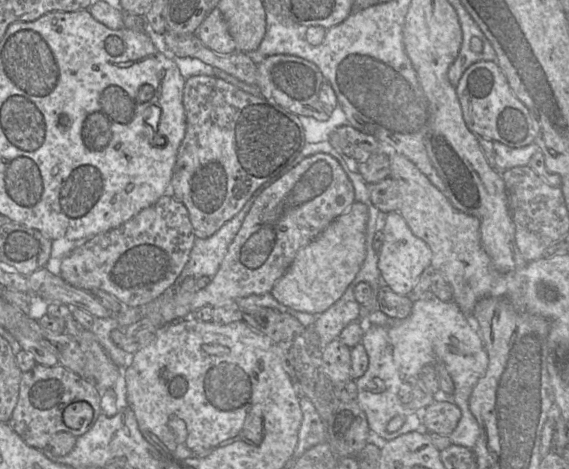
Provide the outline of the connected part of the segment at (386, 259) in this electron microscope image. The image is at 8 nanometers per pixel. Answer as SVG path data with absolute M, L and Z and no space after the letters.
M398 211L383 214L380 230L384 241L379 251L378 269L382 281L396 294L412 296L413 289L426 267L431 265L432 252L421 238L415 236Z

